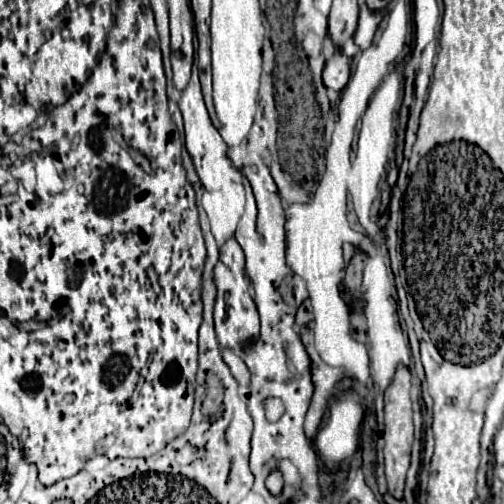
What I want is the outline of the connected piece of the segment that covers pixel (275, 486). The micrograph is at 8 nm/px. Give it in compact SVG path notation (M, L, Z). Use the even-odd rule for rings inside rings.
M280 471L270 473L270 477L266 479L266 487L268 487L268 491L274 493L274 495L278 495L278 493L282 491L282 485L284 485L284 479L282 479L282 473L280 473Z

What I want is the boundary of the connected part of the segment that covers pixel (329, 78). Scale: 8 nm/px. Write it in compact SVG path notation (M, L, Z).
M336 51L330 61L326 61L324 67L324 85L336 93L340 93L346 87L346 81L350 79L350 61L344 53Z

